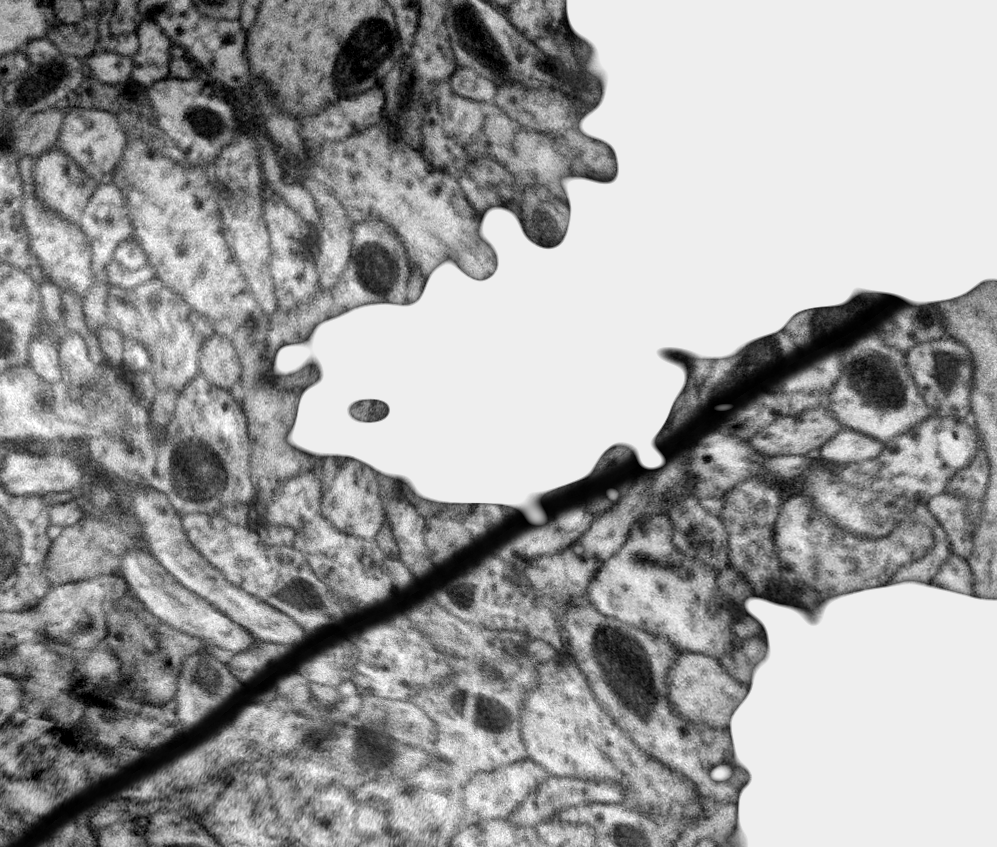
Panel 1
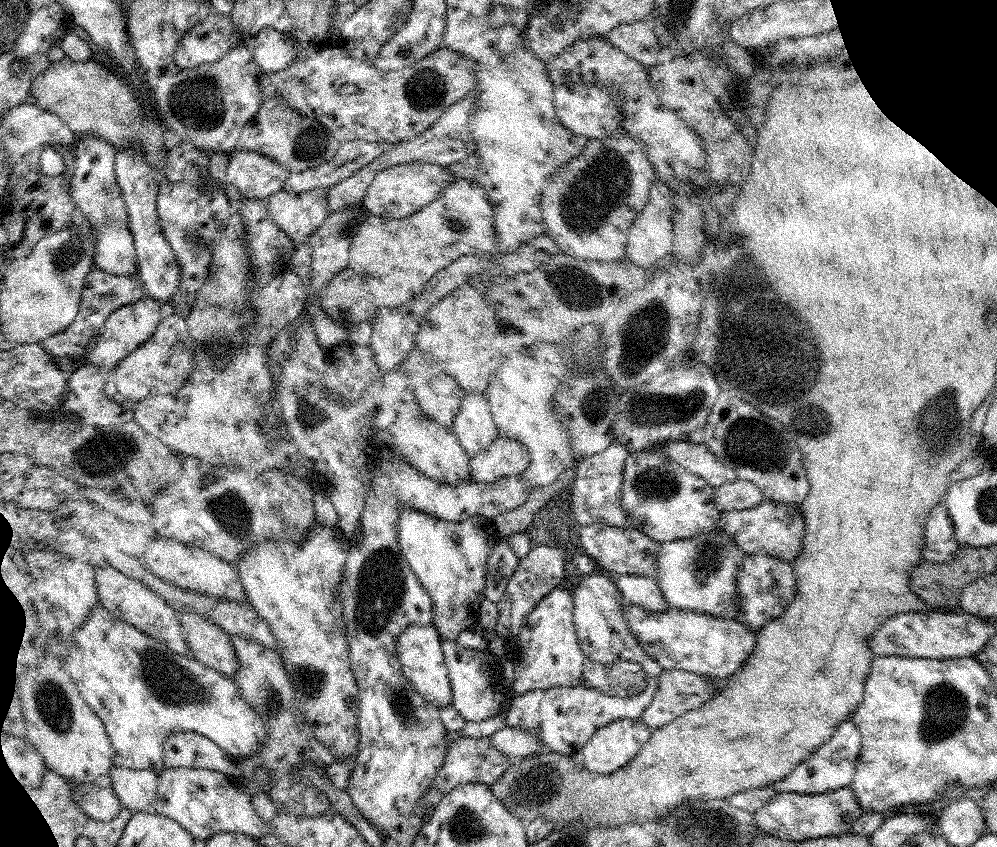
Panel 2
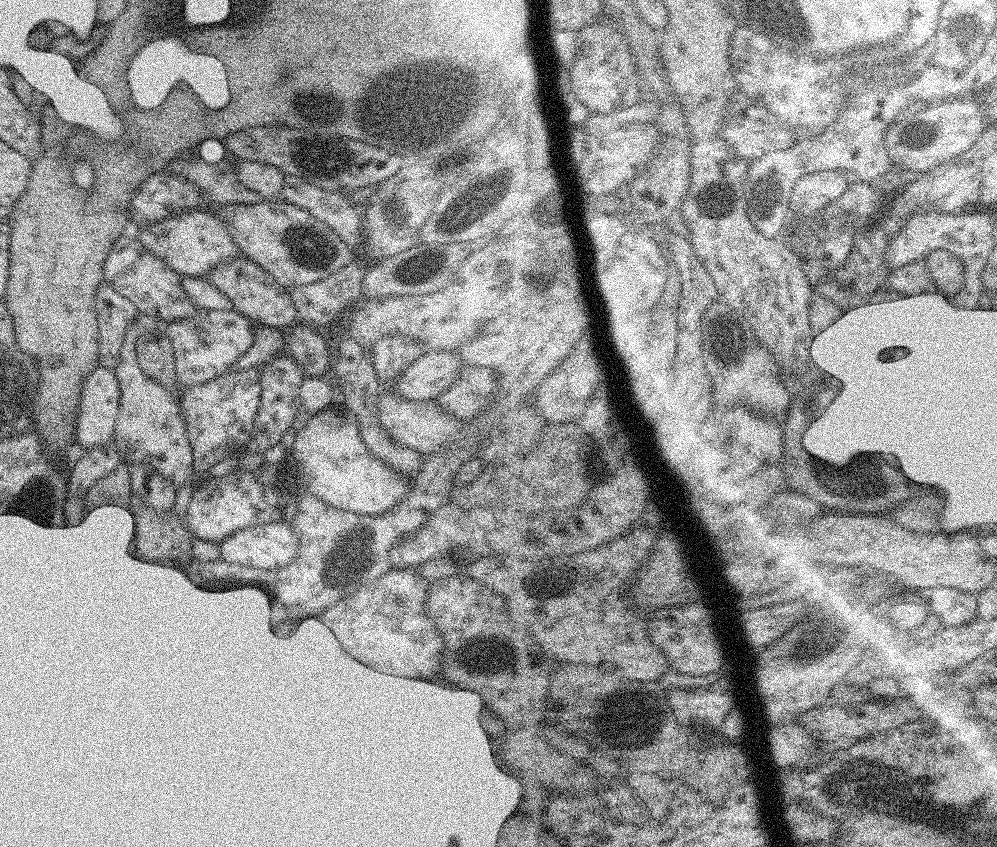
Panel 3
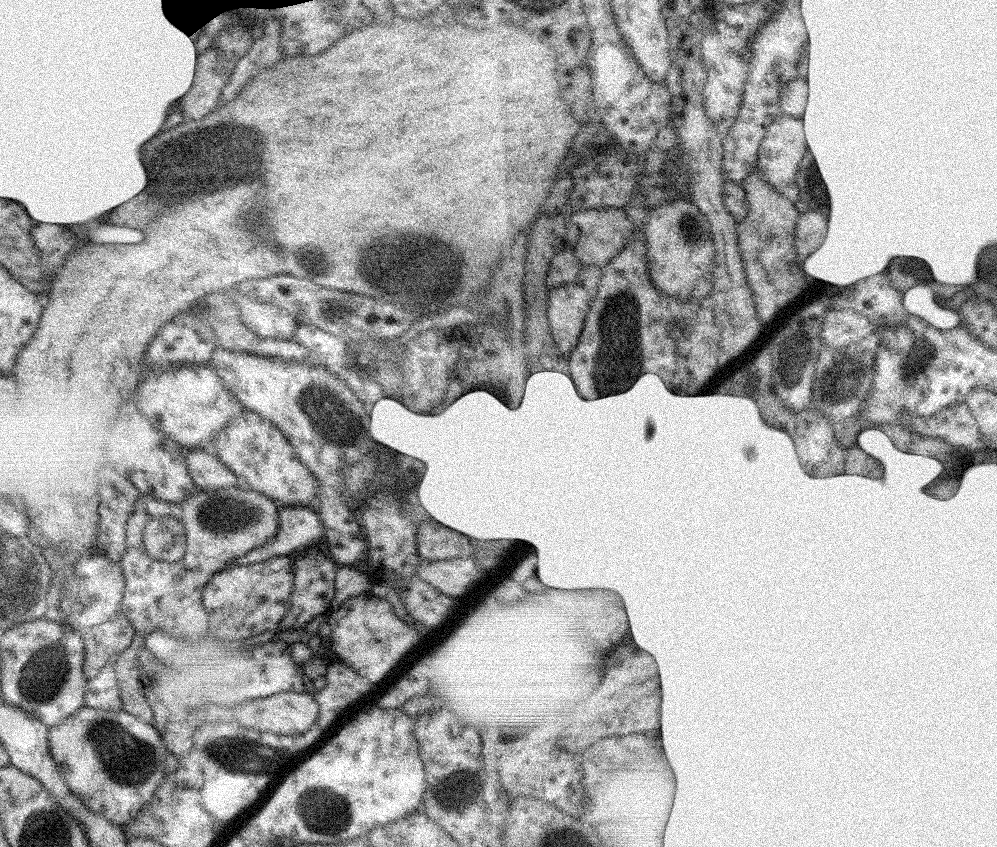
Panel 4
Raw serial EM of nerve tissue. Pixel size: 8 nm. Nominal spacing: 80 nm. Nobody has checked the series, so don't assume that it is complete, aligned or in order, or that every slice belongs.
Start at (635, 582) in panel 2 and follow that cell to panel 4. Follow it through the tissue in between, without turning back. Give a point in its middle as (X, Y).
(206, 472)

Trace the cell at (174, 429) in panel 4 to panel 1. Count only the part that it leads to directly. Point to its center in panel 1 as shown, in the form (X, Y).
(876, 399)

